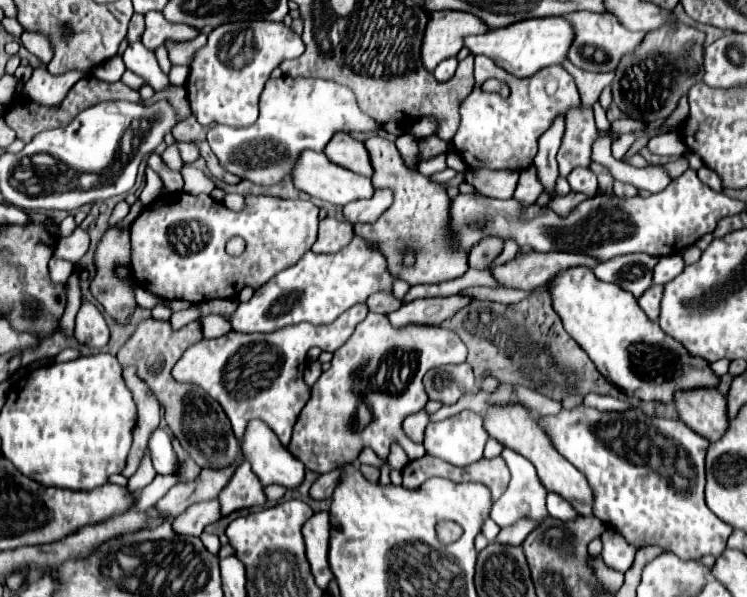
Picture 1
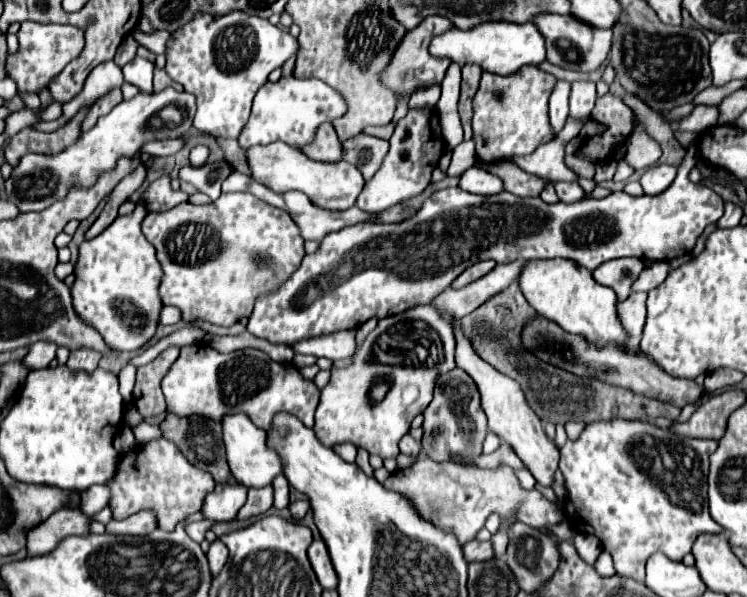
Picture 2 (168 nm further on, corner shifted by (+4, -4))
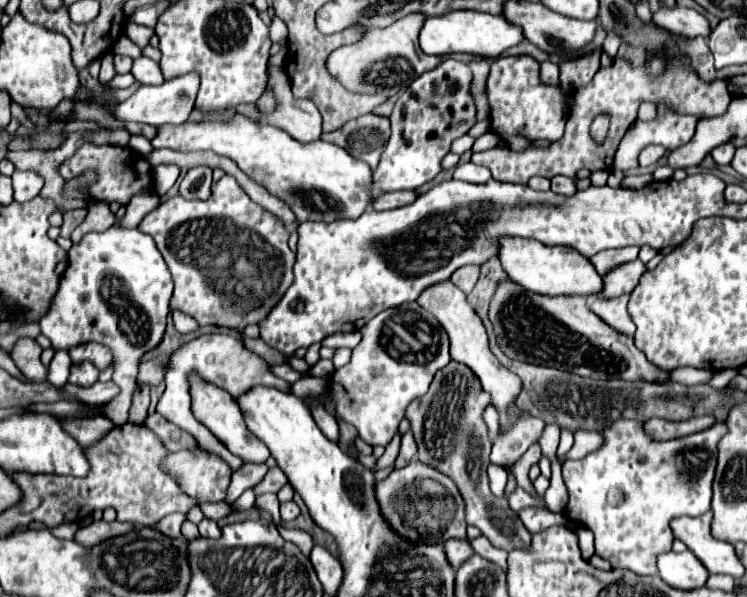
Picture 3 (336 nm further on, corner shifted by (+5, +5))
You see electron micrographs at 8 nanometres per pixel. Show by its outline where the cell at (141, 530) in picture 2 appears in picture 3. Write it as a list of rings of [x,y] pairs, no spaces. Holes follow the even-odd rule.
[[[94,521],[86,527],[80,527],[74,535],[74,541],[78,543],[84,543],[84,547],[94,547],[94,543],[102,543],[110,537],[118,537],[118,535],[124,535],[128,531],[132,531],[134,525],[132,523],[120,523],[120,521],[114,521],[114,523],[106,523],[106,521]]]

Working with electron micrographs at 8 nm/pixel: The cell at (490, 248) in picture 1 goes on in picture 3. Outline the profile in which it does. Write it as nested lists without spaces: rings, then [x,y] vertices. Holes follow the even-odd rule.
[[[466,265],[466,267],[458,269],[458,271],[454,271],[450,281],[468,295],[472,291],[472,287],[476,285],[476,281],[478,281],[478,269],[480,269],[478,265]]]

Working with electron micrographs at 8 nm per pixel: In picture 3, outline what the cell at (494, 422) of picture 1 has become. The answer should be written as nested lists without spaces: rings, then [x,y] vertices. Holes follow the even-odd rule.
[[[446,281],[446,283],[436,283],[434,287],[426,287],[426,291],[422,291],[422,295],[416,301],[422,309],[430,311],[440,321],[440,325],[446,329],[446,333],[450,337],[452,359],[468,365],[478,375],[484,391],[490,393],[492,405],[500,411],[506,411],[520,393],[520,379],[512,371],[502,367],[500,361],[490,351],[488,333],[486,333],[480,317],[476,315],[476,311],[468,305],[466,295],[462,295],[462,291],[458,287],[454,287],[454,283]]]

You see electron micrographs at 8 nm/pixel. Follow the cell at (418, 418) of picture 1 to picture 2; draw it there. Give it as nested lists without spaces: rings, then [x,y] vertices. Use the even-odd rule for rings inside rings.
[[[407,432],[403,438],[401,438],[401,442],[399,442],[399,448],[401,448],[401,452],[403,454],[409,454],[409,456],[417,456],[419,454],[419,450],[421,450],[421,444]]]

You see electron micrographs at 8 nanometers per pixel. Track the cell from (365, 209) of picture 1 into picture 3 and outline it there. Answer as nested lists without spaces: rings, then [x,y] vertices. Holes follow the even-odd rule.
[[[446,59],[432,71],[422,73],[394,105],[390,115],[392,135],[374,171],[376,191],[420,189],[440,173],[442,157],[450,151],[454,139],[466,135],[476,125],[474,95],[470,95],[470,67]]]

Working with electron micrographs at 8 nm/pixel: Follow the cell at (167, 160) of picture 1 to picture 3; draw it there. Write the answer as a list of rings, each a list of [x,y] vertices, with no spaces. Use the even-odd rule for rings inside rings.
[[[112,225],[102,233],[88,233],[78,245],[72,245],[68,251],[68,267],[60,277],[58,291],[54,301],[50,301],[50,311],[40,319],[42,335],[52,343],[54,351],[76,347],[78,343],[102,343],[112,351],[112,381],[120,387],[120,395],[106,405],[108,417],[114,425],[124,425],[128,421],[128,409],[132,403],[132,393],[136,387],[138,363],[144,353],[156,349],[166,331],[166,317],[170,313],[170,295],[172,295],[172,277],[166,269],[166,263],[156,249],[156,243],[150,235],[144,235],[138,229],[122,229]]]

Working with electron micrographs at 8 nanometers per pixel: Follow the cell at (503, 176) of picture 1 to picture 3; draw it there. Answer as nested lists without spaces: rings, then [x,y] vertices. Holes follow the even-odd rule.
[[[468,161],[464,165],[458,165],[456,171],[454,171],[454,179],[468,181],[468,183],[486,183],[490,177],[492,175],[490,175],[490,171],[486,167],[474,165],[472,161]]]

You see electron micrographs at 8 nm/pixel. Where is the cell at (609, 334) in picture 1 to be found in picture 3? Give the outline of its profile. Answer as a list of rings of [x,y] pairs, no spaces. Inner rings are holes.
[[[508,237],[498,243],[498,259],[510,279],[528,291],[540,295],[596,295],[602,289],[602,277],[594,271],[588,257],[562,245],[544,245],[534,239]]]

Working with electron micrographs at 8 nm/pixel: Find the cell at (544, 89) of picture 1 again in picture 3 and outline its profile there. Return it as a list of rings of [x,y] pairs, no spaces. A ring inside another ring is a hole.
[[[528,55],[516,57],[498,57],[492,61],[488,75],[488,103],[490,103],[490,121],[492,129],[502,135],[520,135],[530,141],[546,139],[558,141],[564,135],[566,125],[566,105],[564,95],[558,87],[546,85],[540,81],[540,63]]]

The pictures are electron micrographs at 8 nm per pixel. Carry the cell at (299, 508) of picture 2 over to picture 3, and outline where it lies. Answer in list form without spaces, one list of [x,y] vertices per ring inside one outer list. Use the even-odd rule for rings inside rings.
[[[288,501],[288,503],[282,503],[280,505],[280,517],[282,517],[284,523],[296,519],[298,515],[300,515],[300,509],[298,509],[298,505],[294,501]]]

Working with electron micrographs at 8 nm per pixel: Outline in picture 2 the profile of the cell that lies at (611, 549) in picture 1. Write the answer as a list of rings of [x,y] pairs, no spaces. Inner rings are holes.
[[[601,552],[597,562],[595,562],[595,570],[601,574],[601,576],[615,576],[615,568],[613,568],[613,560],[611,560],[611,554],[609,552]]]

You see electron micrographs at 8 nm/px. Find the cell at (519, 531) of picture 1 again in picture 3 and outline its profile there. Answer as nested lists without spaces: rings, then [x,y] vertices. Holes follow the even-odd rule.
[[[450,539],[450,541],[442,543],[442,545],[444,545],[444,551],[446,551],[446,559],[450,559],[450,565],[454,569],[458,569],[474,553],[472,547],[470,547],[470,543],[468,543],[468,539],[464,539],[464,541]]]

